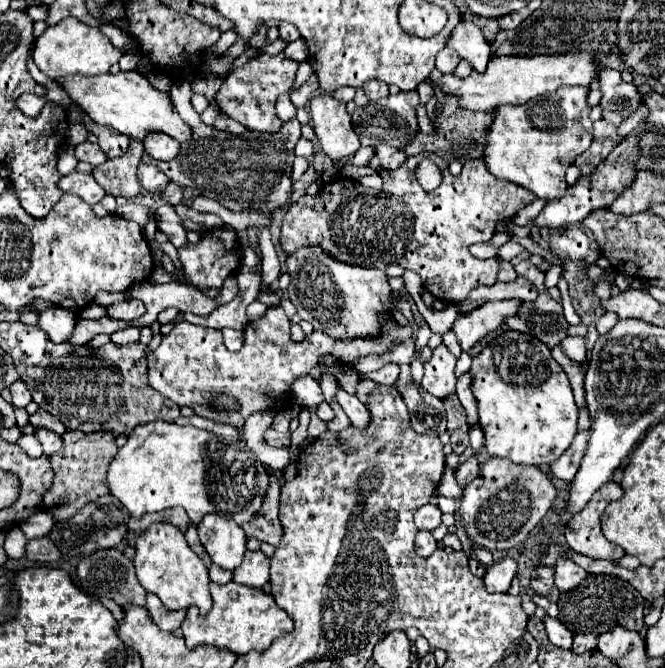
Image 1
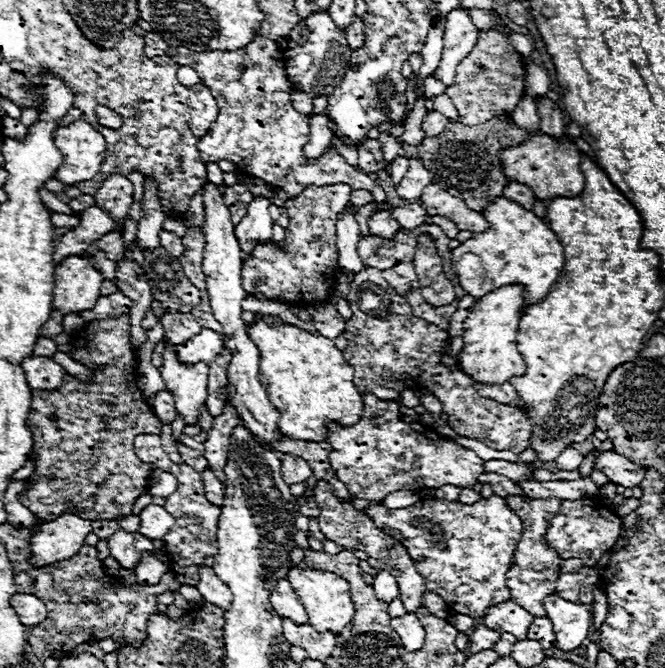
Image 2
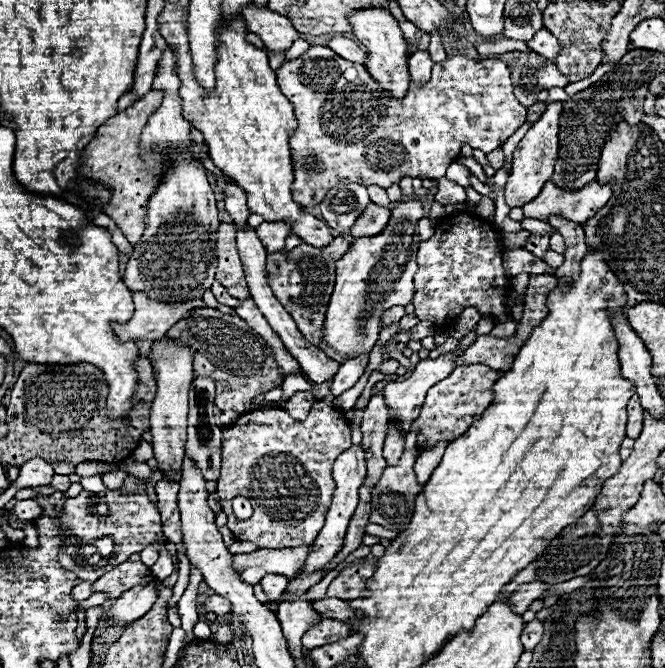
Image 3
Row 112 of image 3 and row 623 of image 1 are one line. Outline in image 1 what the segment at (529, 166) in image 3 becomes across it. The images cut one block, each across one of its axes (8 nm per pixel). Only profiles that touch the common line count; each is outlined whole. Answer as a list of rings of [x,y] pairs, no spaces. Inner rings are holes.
[[[544,616],[542,622],[544,622],[544,628],[546,628],[548,640],[550,640],[554,646],[570,648],[574,634],[572,634],[568,628],[564,628],[556,618],[550,618],[550,616]]]

